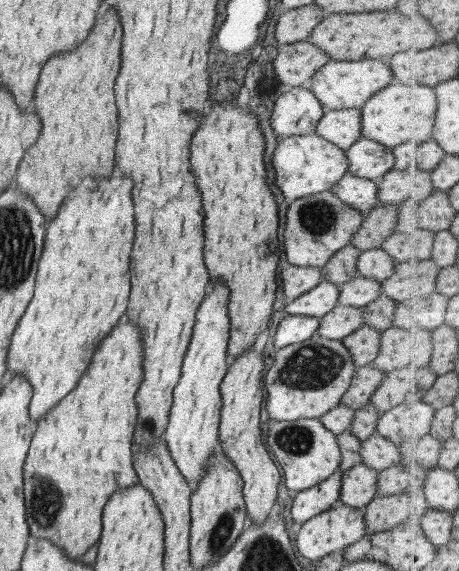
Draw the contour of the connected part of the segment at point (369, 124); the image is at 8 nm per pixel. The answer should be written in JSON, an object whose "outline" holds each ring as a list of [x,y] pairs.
{"outline":[[[392,82],[361,106],[361,136],[393,149],[403,142],[426,142],[435,138],[439,96],[435,87],[410,86]]]}

